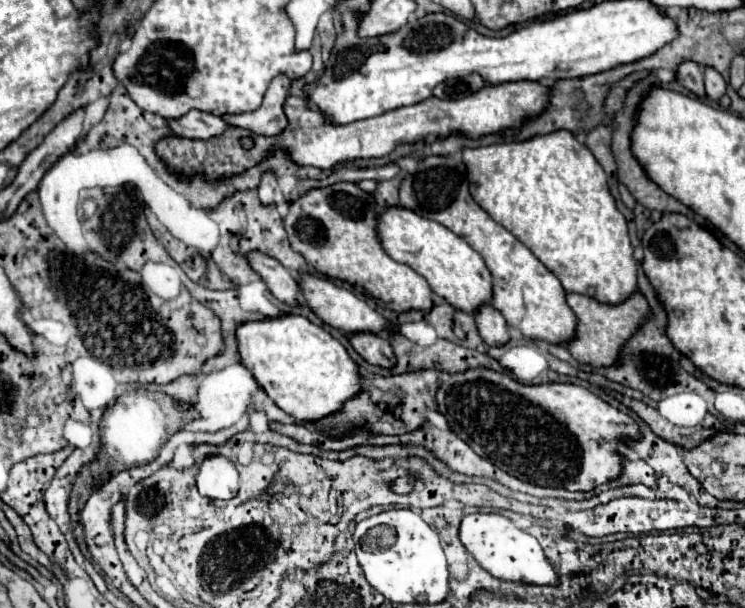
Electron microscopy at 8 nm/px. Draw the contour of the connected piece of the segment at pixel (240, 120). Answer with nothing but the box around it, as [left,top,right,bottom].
[223,75,291,137]

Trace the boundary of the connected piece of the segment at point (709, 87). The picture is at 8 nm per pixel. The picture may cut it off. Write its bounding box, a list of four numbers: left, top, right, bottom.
[703,67,725,101]

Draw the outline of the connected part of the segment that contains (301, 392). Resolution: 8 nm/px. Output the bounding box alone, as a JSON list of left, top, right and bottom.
[235,315,359,421]

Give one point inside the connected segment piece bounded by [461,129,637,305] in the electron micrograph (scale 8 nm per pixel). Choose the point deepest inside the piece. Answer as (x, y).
(549, 191)

